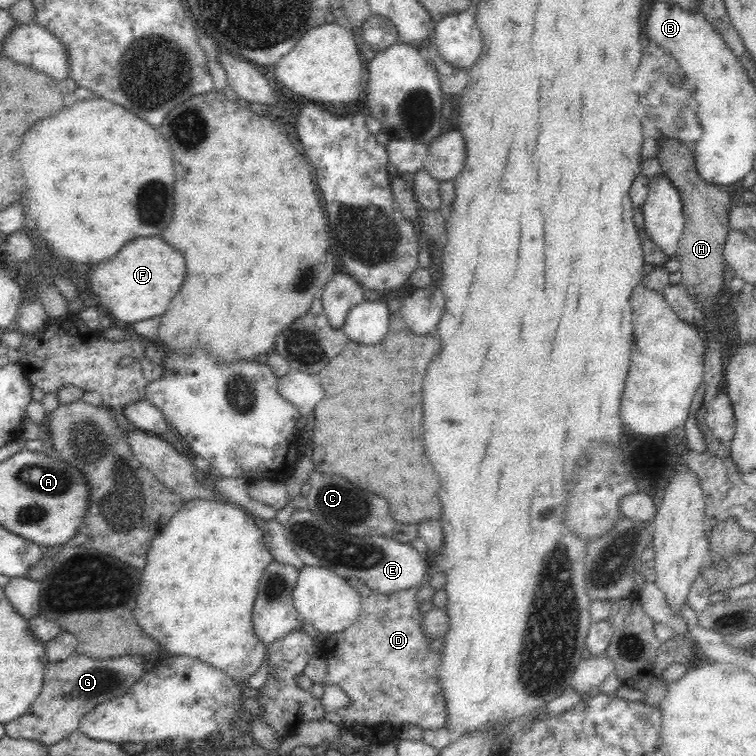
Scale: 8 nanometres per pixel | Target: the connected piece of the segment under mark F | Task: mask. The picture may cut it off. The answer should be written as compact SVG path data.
M148 236L128 242L114 258L93 266L88 287L104 313L121 323L133 324L164 315L184 283L184 274L184 256L162 238Z

